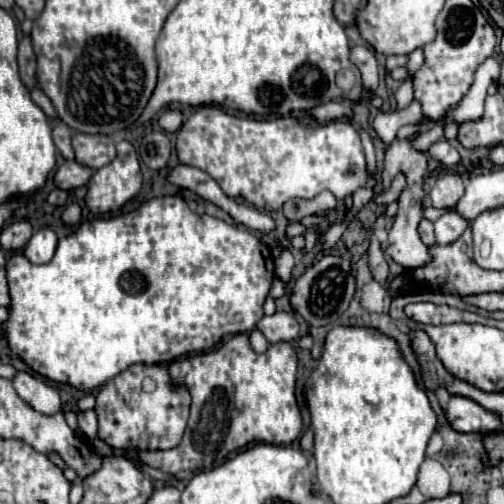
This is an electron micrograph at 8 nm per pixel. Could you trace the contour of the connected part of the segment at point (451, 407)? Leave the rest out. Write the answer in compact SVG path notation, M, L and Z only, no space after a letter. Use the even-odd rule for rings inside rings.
M453 395L443 405L443 411L455 431L463 431L463 433L495 431L497 427L501 427L501 421L495 413L483 409L479 403L475 403L473 399L467 399L467 397Z

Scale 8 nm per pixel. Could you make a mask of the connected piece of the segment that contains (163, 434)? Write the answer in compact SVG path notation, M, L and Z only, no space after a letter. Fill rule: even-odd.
M137 363L131 369L119 373L101 387L97 393L97 417L99 417L99 437L111 445L115 451L139 449L139 451L159 451L173 449L185 431L189 419L191 393L183 385L173 385L165 365L143 365ZM151 377L155 381L155 391L143 391L143 379Z

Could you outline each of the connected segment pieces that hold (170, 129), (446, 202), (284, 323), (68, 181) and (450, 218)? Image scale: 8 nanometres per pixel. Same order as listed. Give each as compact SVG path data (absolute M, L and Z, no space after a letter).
M165 111L159 117L159 125L167 133L177 133L181 127L181 111Z
M447 173L435 181L429 191L429 201L435 209L449 209L455 207L457 201L463 197L465 185L457 173Z
M277 311L273 315L265 315L259 323L257 329L269 339L269 343L277 341L293 341L299 335L299 323L293 313Z
M75 159L65 161L63 167L59 167L59 171L55 173L55 185L59 189L71 191L71 189L77 189L77 187L85 185L93 175L95 175L95 169L85 167L81 163L77 163Z
M447 211L435 221L435 237L439 245L453 243L465 229L469 227L469 221L459 215L457 211Z

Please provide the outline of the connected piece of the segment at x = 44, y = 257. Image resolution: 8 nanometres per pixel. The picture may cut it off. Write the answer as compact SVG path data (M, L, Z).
M43 227L39 229L25 247L25 257L33 263L49 263L57 249L57 235L53 229Z

